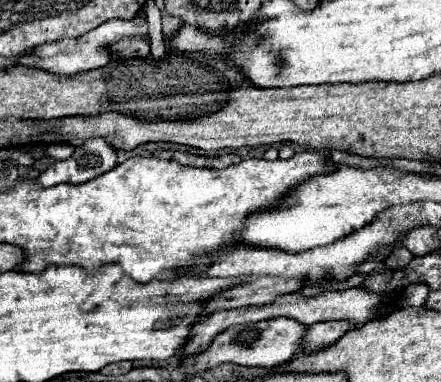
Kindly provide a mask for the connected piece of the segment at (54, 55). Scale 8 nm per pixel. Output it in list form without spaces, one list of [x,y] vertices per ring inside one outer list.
[[[136,16],[134,20],[108,20],[104,24],[100,24],[98,28],[94,28],[92,32],[80,36],[80,38],[68,38],[68,40],[58,40],[58,42],[50,42],[50,44],[42,44],[36,48],[36,52],[28,52],[28,56],[20,56],[20,60],[16,60],[16,64],[20,66],[34,66],[46,72],[56,72],[56,74],[78,74],[78,72],[86,72],[86,70],[94,70],[100,66],[106,66],[108,60],[112,58],[108,54],[108,46],[124,36],[134,36],[134,34],[146,34],[148,26],[146,20]]]

